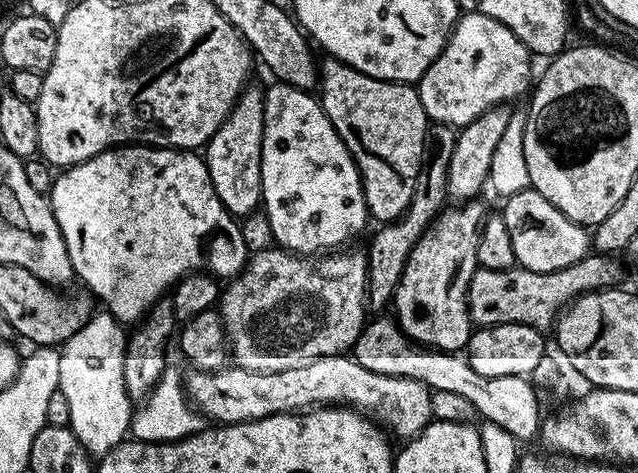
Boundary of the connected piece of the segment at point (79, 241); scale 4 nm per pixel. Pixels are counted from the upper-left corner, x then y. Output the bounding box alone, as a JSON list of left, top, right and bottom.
[49,143,249,323]

